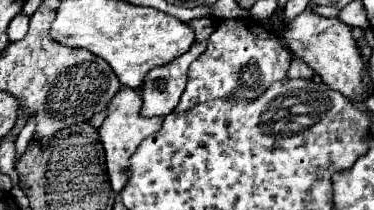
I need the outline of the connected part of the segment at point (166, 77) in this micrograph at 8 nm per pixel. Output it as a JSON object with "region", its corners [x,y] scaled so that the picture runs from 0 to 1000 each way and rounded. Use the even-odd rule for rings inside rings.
{"region":[[[548,200],[516,210],[505,248],[468,276],[457,305],[398,333],[382,410],[372,419],[382,476],[377,552],[447,552],[463,533],[500,400],[500,324],[543,238]]]}

